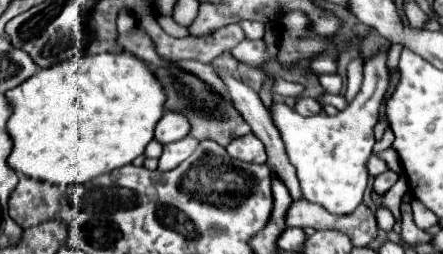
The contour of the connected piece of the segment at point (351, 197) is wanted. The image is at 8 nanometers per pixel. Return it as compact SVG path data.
M380 49L372 59L364 63L364 81L353 101L334 117L310 115L304 117L284 101L268 107L276 129L286 145L290 163L298 171L302 193L308 201L324 205L330 213L346 215L352 213L360 203L368 185L368 159L374 149L374 125L380 119L382 99L388 89L388 51Z

